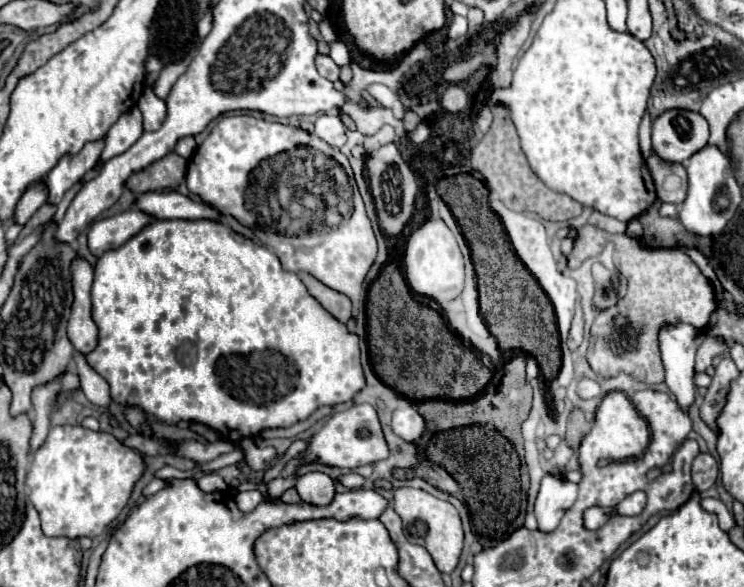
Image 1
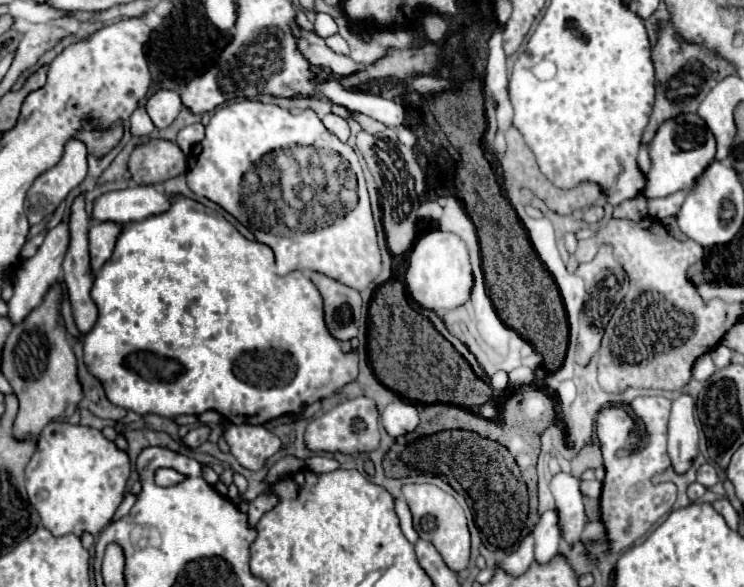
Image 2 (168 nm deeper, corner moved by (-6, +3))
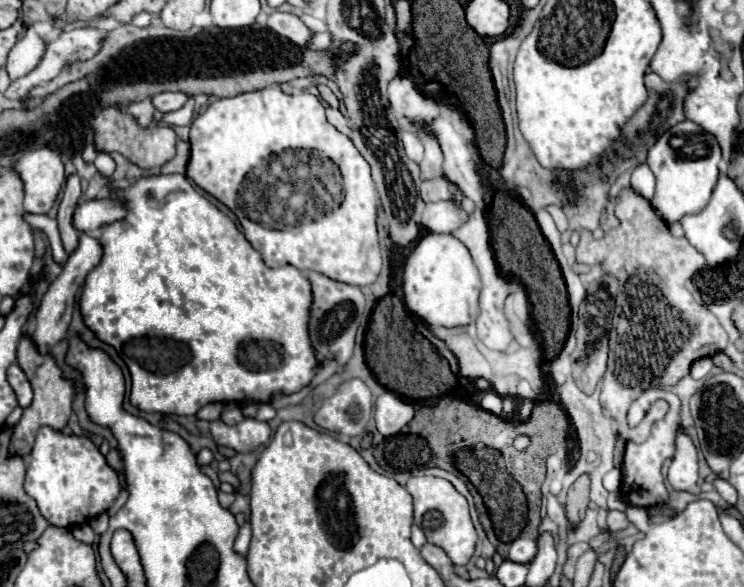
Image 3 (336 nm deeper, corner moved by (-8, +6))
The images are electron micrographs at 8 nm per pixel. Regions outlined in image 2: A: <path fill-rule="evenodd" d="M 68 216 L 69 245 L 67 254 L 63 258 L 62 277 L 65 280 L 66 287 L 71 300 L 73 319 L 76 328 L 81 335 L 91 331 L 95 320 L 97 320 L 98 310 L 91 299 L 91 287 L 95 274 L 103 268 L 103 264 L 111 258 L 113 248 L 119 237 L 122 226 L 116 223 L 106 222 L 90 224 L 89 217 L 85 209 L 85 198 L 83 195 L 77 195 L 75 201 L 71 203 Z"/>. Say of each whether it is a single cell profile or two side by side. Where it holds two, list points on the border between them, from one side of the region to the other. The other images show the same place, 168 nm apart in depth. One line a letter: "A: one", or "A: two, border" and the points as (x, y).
A: two, border (90, 224), (87, 232), (88, 254), (90, 258), (89, 271), (94, 275)

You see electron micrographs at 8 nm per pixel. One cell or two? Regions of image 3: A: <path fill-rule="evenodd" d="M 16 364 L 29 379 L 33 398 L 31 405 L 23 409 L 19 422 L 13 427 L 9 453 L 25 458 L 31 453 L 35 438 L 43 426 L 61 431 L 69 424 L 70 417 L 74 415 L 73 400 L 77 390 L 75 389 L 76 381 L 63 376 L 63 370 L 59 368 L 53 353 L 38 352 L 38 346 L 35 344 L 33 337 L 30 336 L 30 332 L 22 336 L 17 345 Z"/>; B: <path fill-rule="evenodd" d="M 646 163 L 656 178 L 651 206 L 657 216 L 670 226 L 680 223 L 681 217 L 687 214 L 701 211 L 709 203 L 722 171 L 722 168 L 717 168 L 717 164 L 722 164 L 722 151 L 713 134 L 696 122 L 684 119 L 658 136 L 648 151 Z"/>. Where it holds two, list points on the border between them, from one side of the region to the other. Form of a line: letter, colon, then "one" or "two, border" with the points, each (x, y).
A: one
B: one

